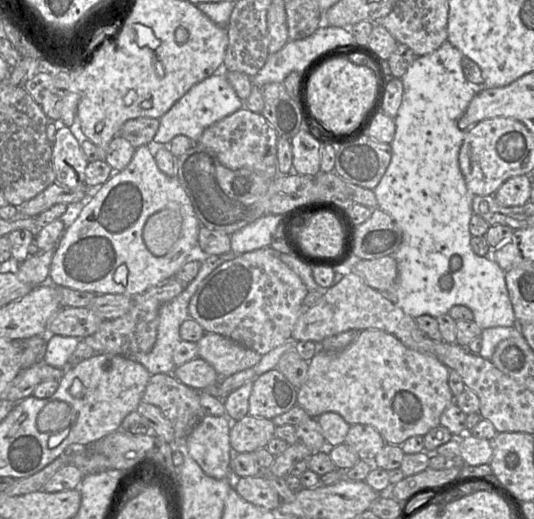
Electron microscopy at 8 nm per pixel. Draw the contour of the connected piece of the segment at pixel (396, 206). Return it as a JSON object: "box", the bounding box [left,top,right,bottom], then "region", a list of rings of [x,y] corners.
{"box":[373,40,517,329],"region":[[[446,40],[434,52],[417,57],[408,68],[406,73],[401,77],[403,83],[403,97],[398,114],[395,117],[396,133],[391,143],[392,159],[379,184],[373,189],[378,201],[378,207],[395,220],[403,235],[402,243],[395,255],[387,255],[396,258],[398,263],[398,276],[391,289],[391,292],[383,294],[388,295],[398,307],[400,307],[406,314],[410,315],[414,319],[421,315],[430,315],[437,318],[441,315],[447,314],[453,306],[463,305],[468,307],[473,312],[474,321],[482,329],[493,327],[510,327],[517,325],[517,320],[506,286],[506,272],[490,257],[480,257],[476,255],[470,244],[472,235],[469,230],[469,222],[473,215],[472,200],[475,195],[473,195],[467,188],[464,176],[459,166],[459,151],[465,138],[466,131],[459,129],[458,121],[465,113],[471,100],[477,93],[478,88],[473,86],[473,84],[471,84],[466,79],[463,73],[463,57],[463,54]]]}

